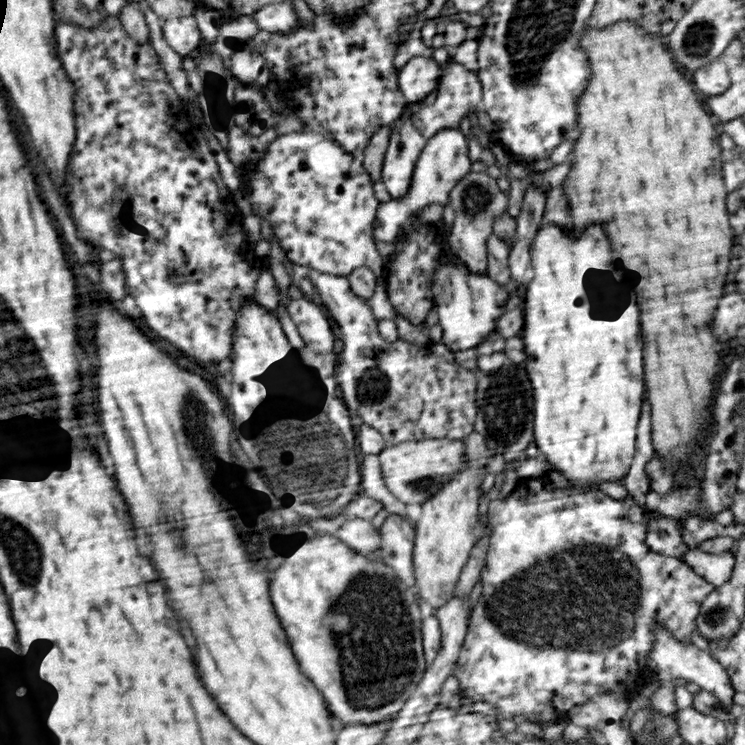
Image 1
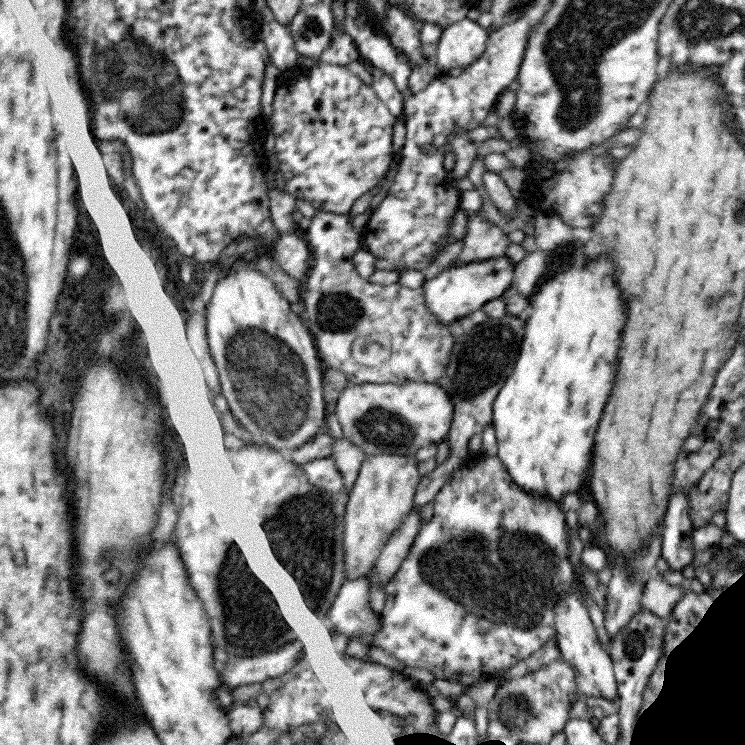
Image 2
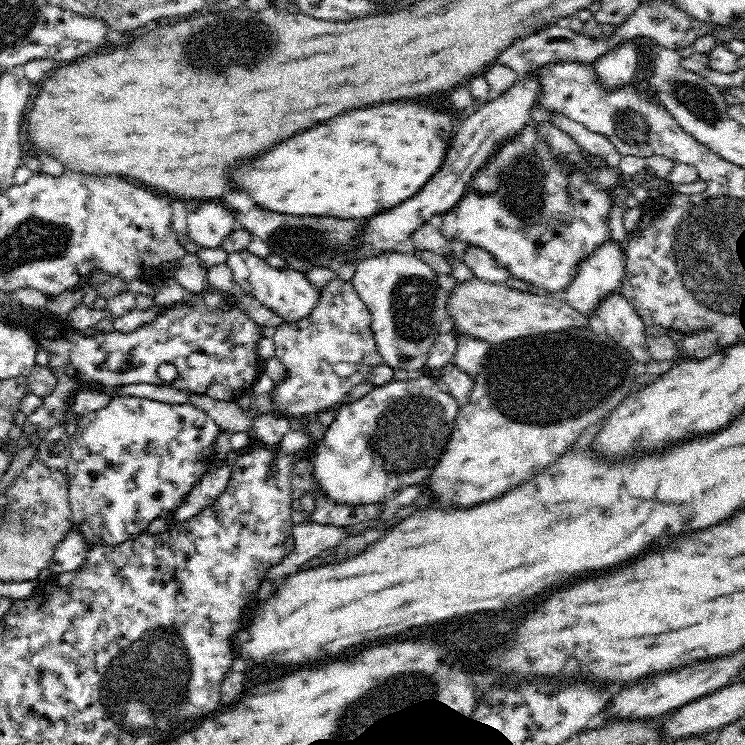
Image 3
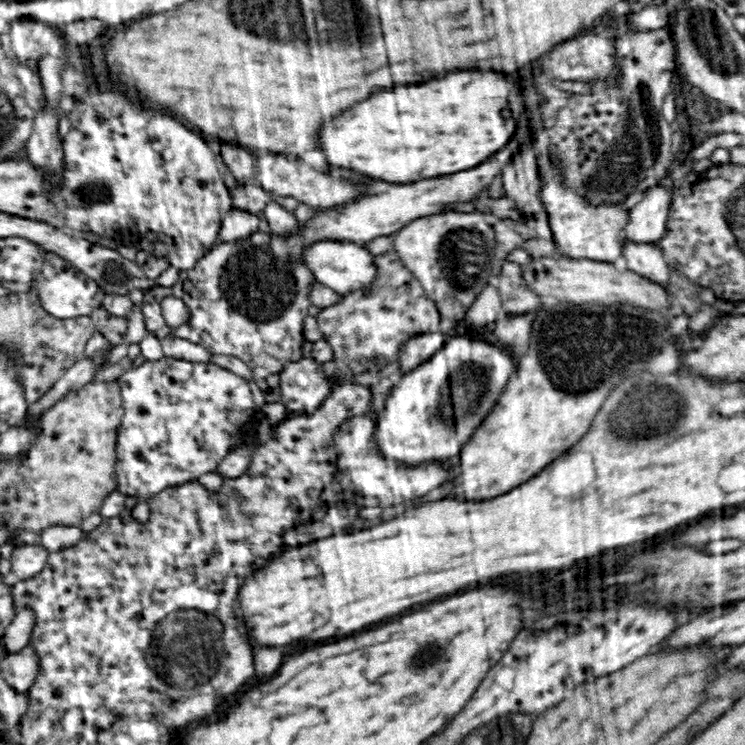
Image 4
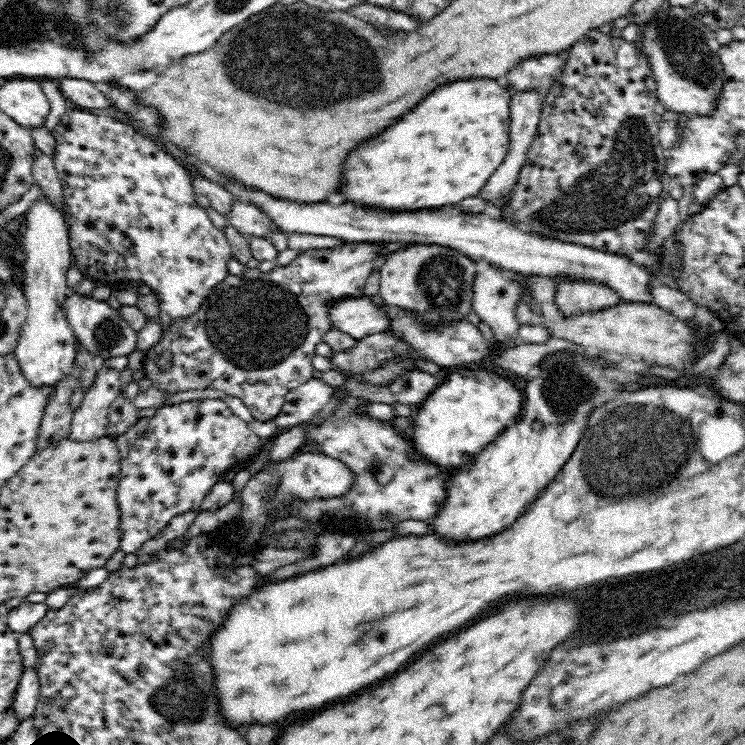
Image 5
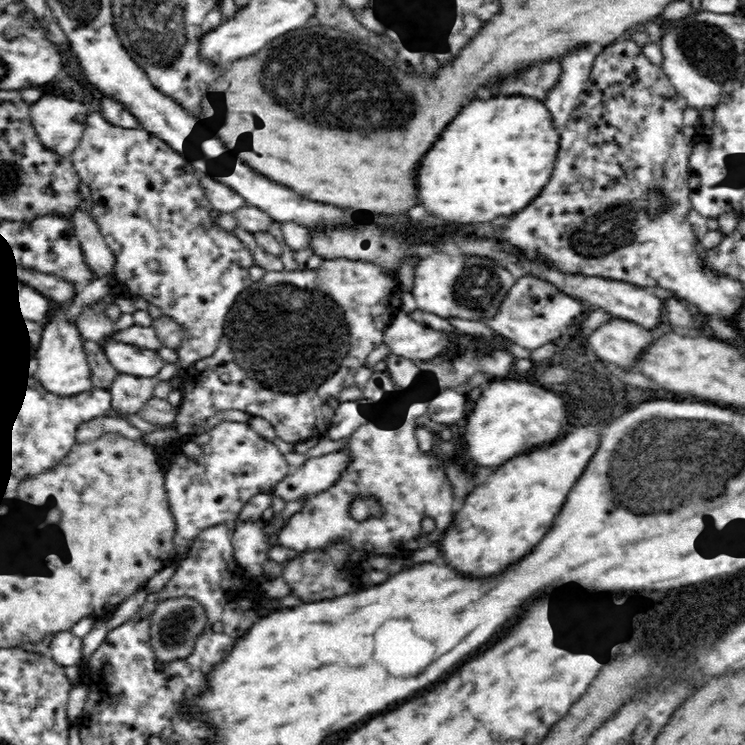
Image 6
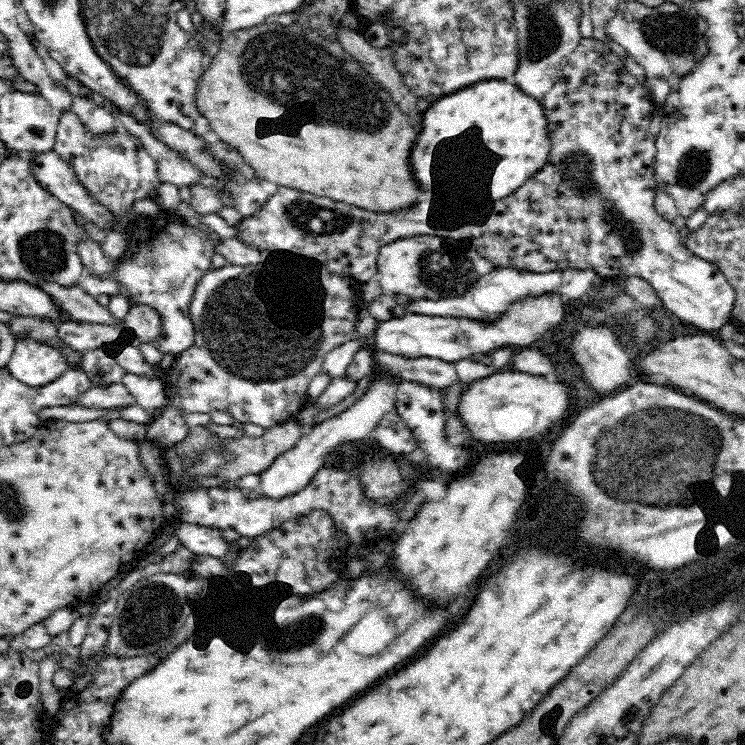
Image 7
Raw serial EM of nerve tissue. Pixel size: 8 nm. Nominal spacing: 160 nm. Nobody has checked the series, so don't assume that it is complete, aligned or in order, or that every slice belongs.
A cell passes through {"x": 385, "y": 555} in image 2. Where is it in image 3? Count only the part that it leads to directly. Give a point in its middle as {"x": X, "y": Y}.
{"x": 485, "y": 267}

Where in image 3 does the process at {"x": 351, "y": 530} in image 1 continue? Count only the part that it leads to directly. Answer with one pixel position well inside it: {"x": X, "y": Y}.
{"x": 470, "y": 352}

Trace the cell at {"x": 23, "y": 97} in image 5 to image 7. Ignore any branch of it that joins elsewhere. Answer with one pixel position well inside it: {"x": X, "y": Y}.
{"x": 27, "y": 124}

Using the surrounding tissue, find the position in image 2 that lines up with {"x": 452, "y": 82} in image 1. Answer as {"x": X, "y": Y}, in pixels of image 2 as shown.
{"x": 491, "y": 53}

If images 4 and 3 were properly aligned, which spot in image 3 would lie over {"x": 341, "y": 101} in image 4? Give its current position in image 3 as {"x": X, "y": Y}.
{"x": 295, "y": 143}

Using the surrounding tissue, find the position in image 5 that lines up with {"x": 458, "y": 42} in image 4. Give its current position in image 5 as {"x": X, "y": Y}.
{"x": 443, "y": 56}

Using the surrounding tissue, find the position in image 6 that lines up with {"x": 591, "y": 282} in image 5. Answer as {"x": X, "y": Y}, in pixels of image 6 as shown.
{"x": 618, "y": 302}

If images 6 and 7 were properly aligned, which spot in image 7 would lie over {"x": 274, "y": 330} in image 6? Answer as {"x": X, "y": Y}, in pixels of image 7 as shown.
{"x": 245, "y": 314}

